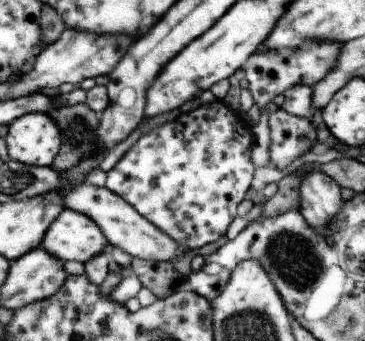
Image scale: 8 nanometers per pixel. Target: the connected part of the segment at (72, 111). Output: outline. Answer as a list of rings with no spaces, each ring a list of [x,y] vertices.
[[[88,104],[64,106],[60,111],[47,113],[56,121],[60,129],[60,151],[54,158],[52,167],[58,172],[78,165],[82,159],[96,157],[100,153],[98,143],[98,123],[101,116]]]

